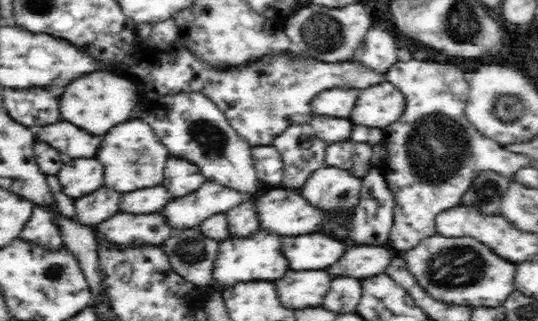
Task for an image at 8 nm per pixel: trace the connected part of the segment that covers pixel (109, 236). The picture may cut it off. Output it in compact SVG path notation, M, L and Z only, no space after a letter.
M128 212L109 216L92 227L97 246L105 240L113 244L143 246L161 245L175 231L159 212L133 215Z

